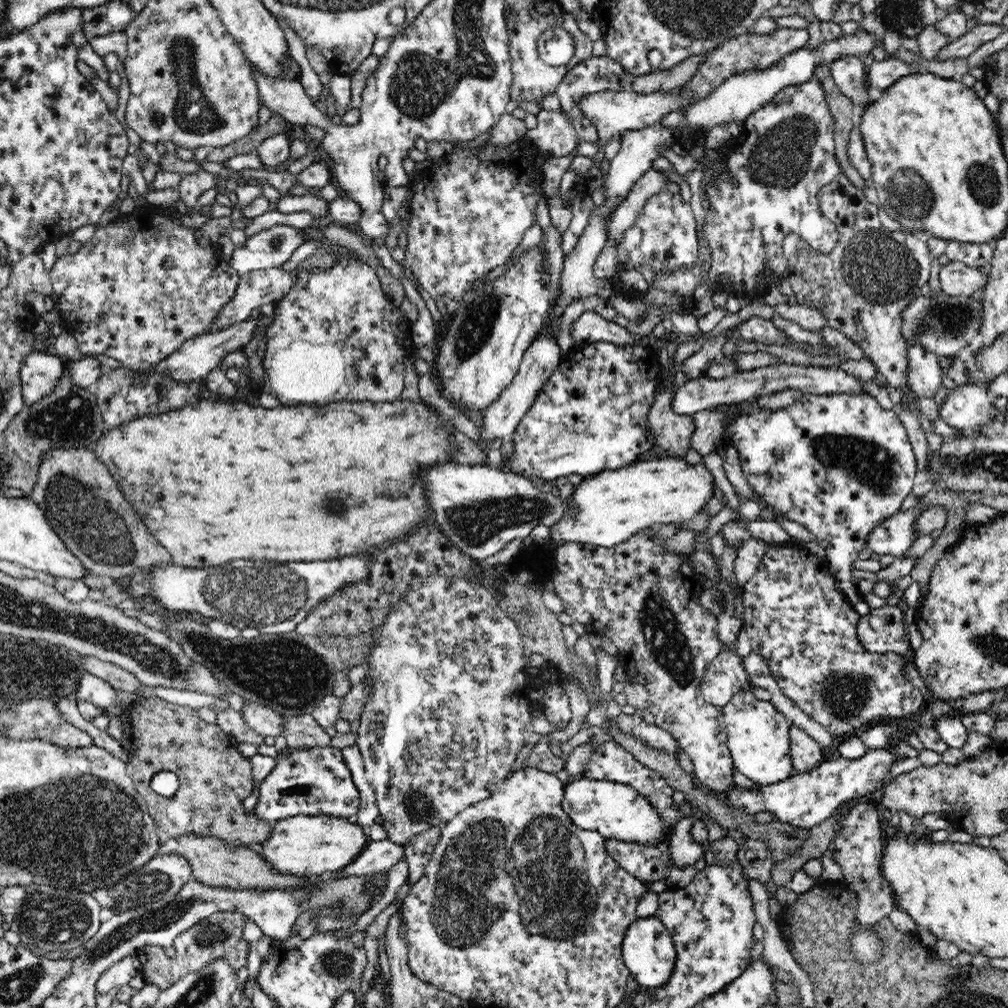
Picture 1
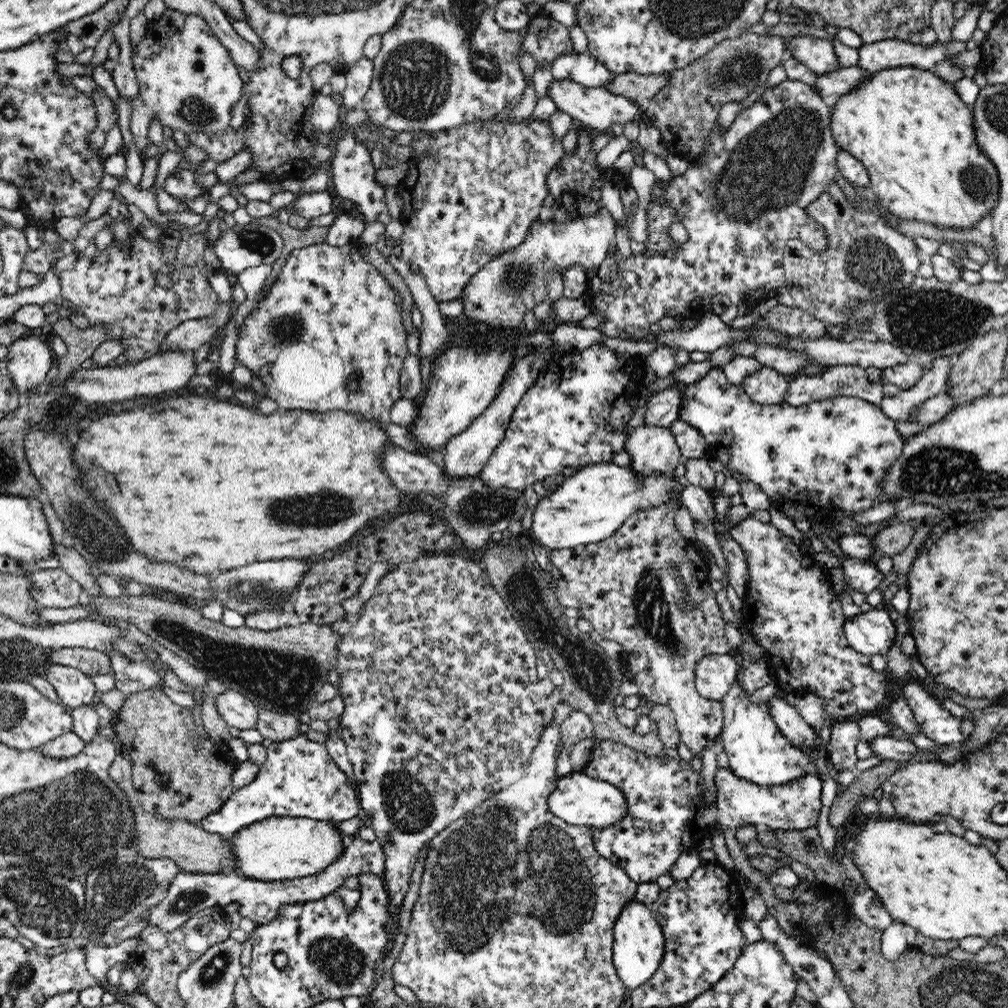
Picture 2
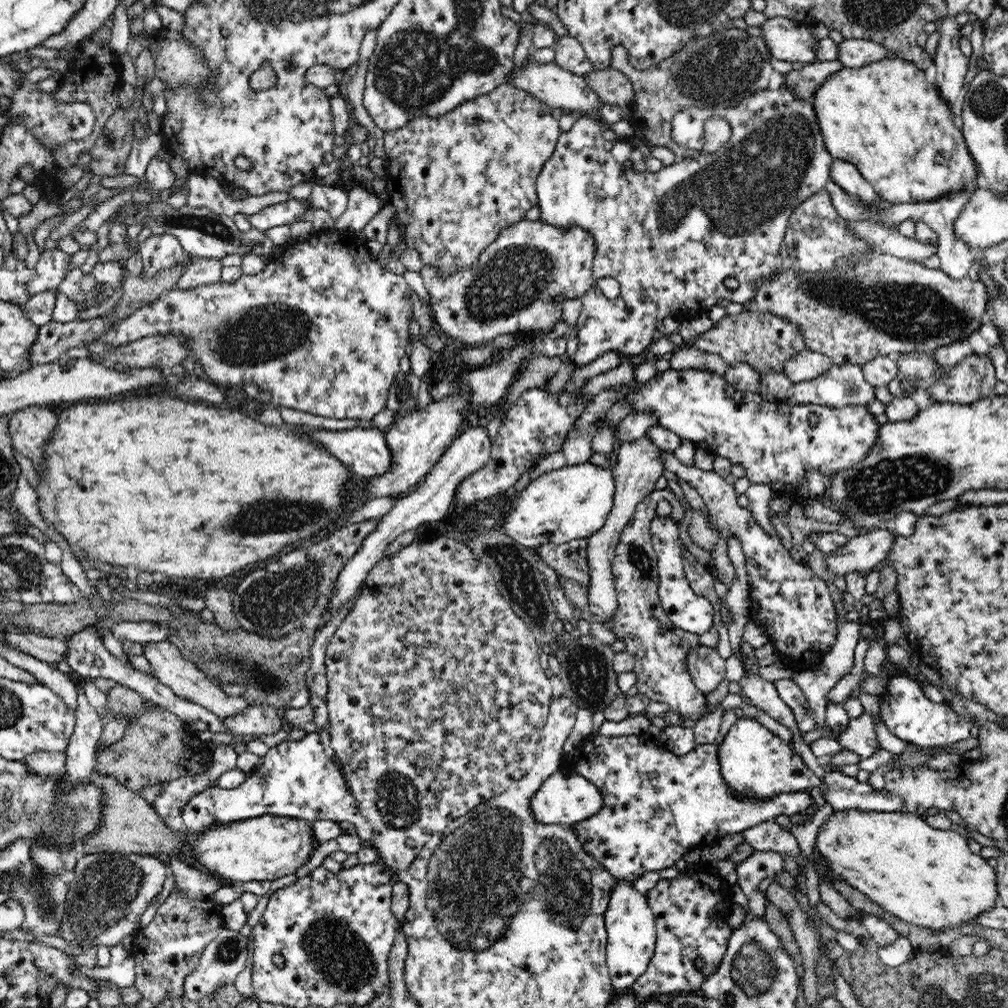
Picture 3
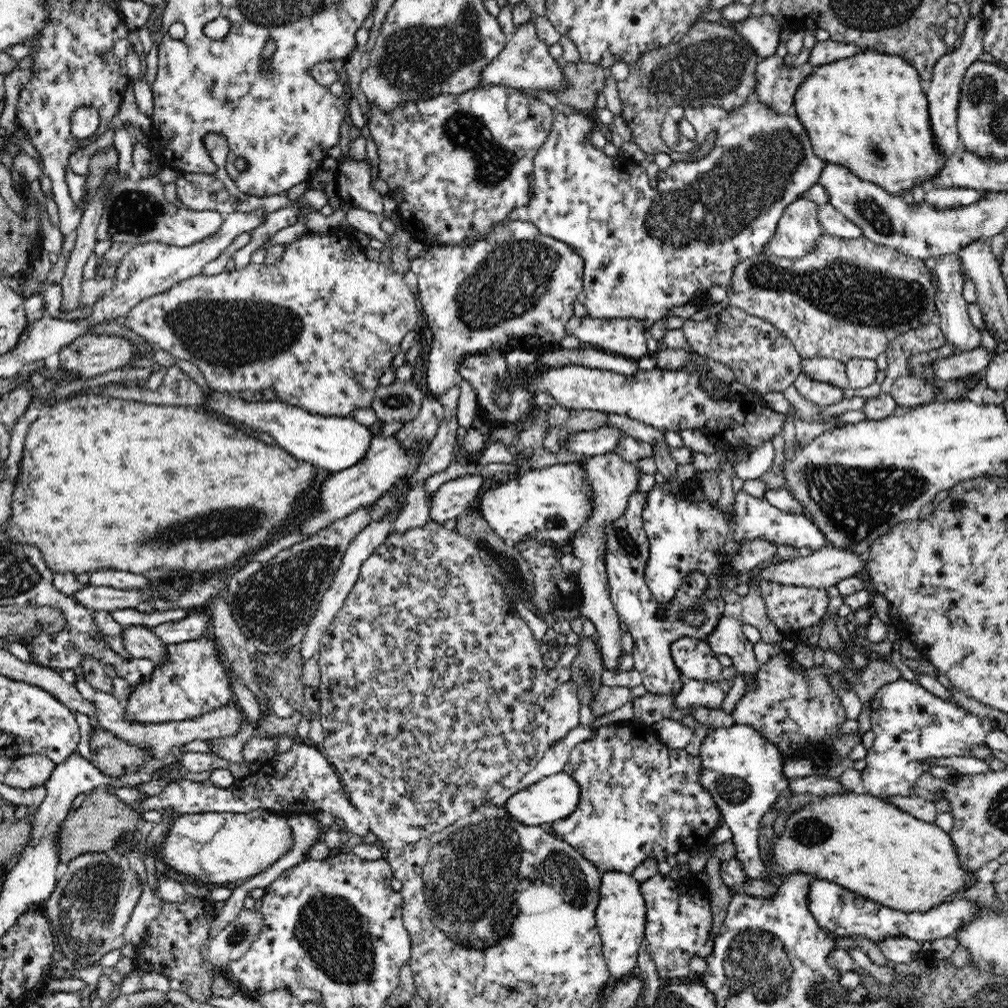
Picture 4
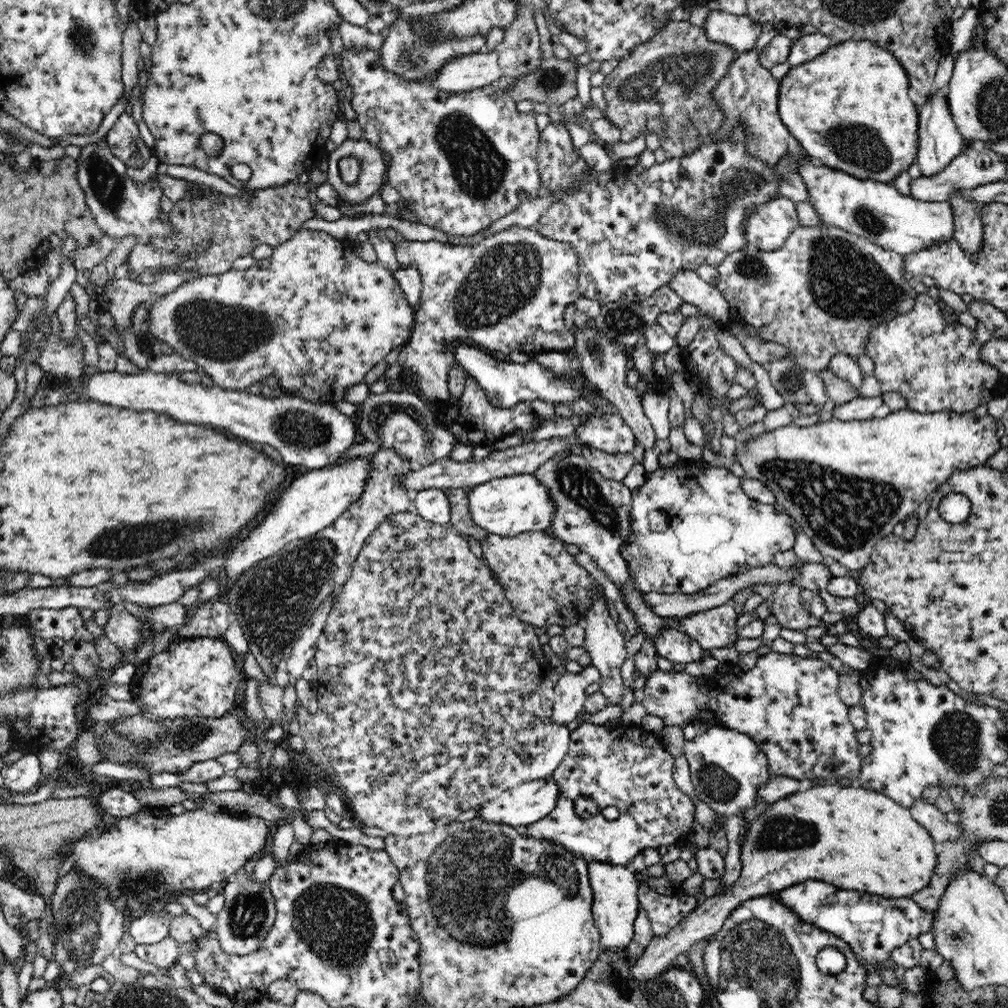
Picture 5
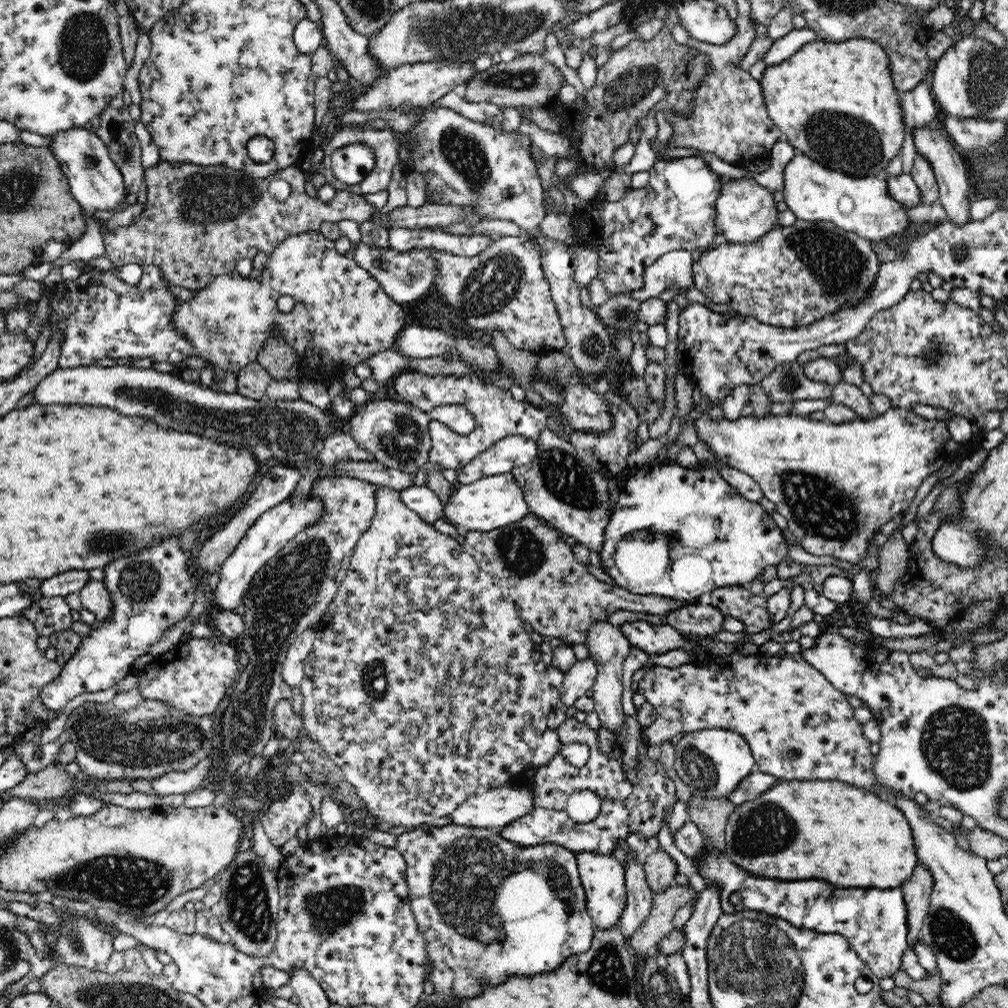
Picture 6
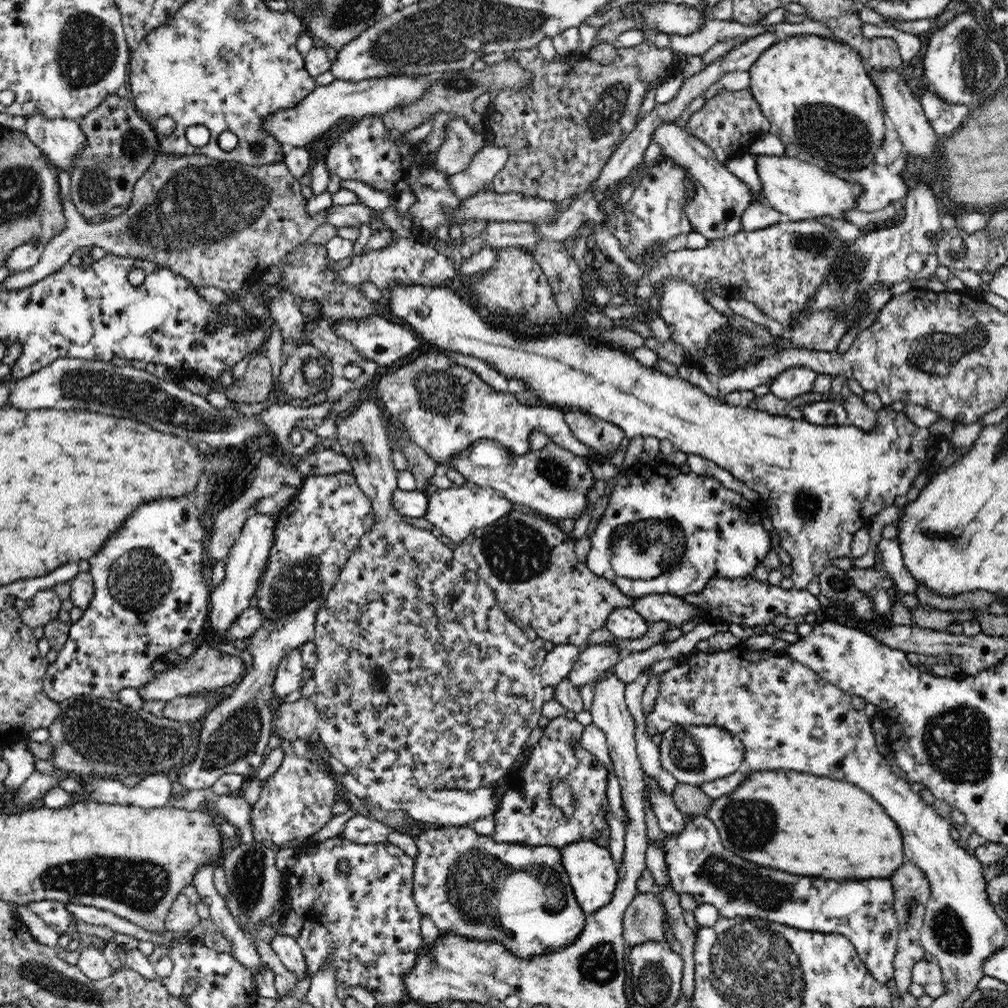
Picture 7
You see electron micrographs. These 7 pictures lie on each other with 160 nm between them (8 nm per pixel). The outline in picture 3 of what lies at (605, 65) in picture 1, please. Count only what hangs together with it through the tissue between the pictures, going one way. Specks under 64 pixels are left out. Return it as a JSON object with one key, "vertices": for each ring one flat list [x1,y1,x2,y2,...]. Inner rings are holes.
{"vertices":[[570,35,558,36,553,48,555,49,554,63,572,74,582,77,596,69,587,59,580,41]]}

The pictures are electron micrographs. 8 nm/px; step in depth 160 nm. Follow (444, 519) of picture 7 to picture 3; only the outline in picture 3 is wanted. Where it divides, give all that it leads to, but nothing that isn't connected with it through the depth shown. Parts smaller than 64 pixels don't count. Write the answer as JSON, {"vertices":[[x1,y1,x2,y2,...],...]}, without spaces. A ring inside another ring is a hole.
{"vertices":[[590,462,549,470,506,502,507,511,502,513,504,532,518,544,535,551,546,543,586,540,604,526,613,505,615,485,612,468,604,469]]}

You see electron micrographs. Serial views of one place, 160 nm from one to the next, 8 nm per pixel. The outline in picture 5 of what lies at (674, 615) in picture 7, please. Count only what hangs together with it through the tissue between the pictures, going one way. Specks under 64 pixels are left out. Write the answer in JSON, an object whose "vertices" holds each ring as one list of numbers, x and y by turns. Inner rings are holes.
{"vertices":[[724,603,722,606,707,611,681,617,677,628,688,633,694,640,697,640,707,652,712,648,734,648,734,642,740,639,736,626,737,616,738,608,732,603]]}

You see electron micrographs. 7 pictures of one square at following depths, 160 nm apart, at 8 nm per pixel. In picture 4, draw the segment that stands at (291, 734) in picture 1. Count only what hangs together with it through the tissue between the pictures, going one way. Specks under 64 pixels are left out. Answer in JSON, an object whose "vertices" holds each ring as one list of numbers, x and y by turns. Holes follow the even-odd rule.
{"vertices":[[76,678,75,688,82,694,83,698,95,706,99,727,113,732,116,737,134,747,148,749,150,755,158,760,168,756,174,747,180,747,192,742,192,740,210,741,214,738,224,738,224,736,236,736,235,732,239,729,240,724,246,720,241,708,236,703,232,703,195,720,141,724,127,718,124,702,118,701,111,694,99,692,85,678]]}

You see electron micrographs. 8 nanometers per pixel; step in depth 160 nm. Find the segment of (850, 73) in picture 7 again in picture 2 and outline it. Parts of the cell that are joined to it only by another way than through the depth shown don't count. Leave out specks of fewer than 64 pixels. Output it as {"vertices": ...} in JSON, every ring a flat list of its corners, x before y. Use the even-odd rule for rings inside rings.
{"vertices":[[896,67,873,72,854,90,840,95,839,99,835,101,833,110,831,110,830,128,840,150,849,152,867,168,872,192,878,197,881,206,897,218,930,223,937,227,972,229,976,228,979,222,992,214,992,210,996,208,996,201,1000,198,1000,178,996,167,988,160,988,156,982,152,977,143,976,133,973,129,972,111,966,103,960,100,954,89,954,84,946,82,929,70,916,67]]}

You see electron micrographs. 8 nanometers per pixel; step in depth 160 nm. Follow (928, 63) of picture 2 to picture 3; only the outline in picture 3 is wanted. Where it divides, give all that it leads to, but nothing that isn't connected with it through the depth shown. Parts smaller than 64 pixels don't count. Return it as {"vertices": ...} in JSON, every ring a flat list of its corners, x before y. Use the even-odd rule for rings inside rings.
{"vertices":[[845,38,838,43,838,61,846,68,860,68,869,62,882,60,886,57,896,57,876,42,864,39]]}

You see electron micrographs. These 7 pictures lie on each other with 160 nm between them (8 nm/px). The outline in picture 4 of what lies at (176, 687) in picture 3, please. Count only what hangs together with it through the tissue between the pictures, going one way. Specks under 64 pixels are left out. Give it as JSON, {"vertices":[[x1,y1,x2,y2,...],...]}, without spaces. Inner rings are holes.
{"vertices":[[147,626,123,627,121,638,132,658,148,658,160,667,167,661,165,644]]}

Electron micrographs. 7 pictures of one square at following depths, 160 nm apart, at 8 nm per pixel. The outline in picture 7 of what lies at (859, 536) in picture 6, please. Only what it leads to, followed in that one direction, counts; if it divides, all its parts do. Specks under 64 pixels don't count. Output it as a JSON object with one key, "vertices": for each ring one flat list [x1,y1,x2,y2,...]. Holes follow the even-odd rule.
{"vertices":[[394,283,387,288,387,295,390,314,410,326,430,348,480,358,508,381,517,378,527,382,529,391,545,405,573,406,574,409,585,410,620,427,629,439,636,436,652,436,658,440,668,438,674,450,702,456,734,474,738,481,772,503,772,510,767,516,774,528,776,544,790,555,790,578,796,589,806,589,833,558,851,556,855,532,868,527,871,518,883,508,894,505,896,496,906,495,918,474,928,467,926,451,929,462,941,441,928,428,914,425,903,412,894,411,890,405,876,411,876,426,870,432,849,423,836,427,820,426,803,418,791,419,786,414,771,415,750,407,737,407,726,403,723,396,709,396,678,375,669,376,655,367,646,367,633,354,610,348,603,341,586,341,580,336,568,336,563,330,524,336,492,315,482,317,453,284,441,287]]}

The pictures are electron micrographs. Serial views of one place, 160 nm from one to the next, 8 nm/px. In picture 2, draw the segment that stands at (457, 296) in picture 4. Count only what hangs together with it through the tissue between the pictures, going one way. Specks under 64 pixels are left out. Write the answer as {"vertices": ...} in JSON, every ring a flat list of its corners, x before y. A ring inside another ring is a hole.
{"vertices":[[602,208,598,215,576,217,566,224,555,224,555,222,550,222,546,216,539,218,530,226,526,240,520,246,493,256,494,260,490,260,476,276,472,276,470,282,462,289,459,298,462,300,464,316,477,320,479,323,484,322,489,326,497,326,497,328,500,326,501,328,523,327,524,314,546,300,546,294,549,290,546,284,549,285,552,282,552,273,560,271,563,274,568,268,574,266,582,266,583,269,593,273,607,258,608,249,615,242,615,231,614,219,605,208]]}

